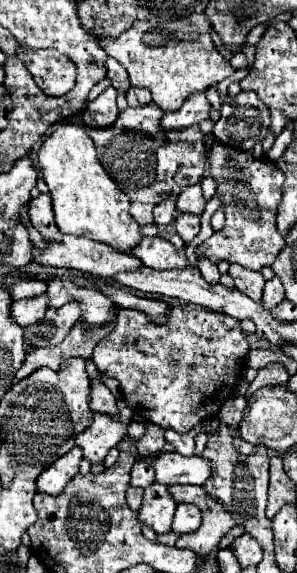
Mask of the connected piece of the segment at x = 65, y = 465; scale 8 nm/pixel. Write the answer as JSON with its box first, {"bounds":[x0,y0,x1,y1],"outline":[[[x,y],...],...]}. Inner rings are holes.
{"bounds":[37,446,83,496],"outline":[[[79,446],[69,450],[65,456],[53,462],[47,470],[43,470],[43,474],[37,478],[37,490],[51,494],[51,496],[59,494],[63,486],[79,472],[81,458],[83,458],[83,452],[79,450]]]}

